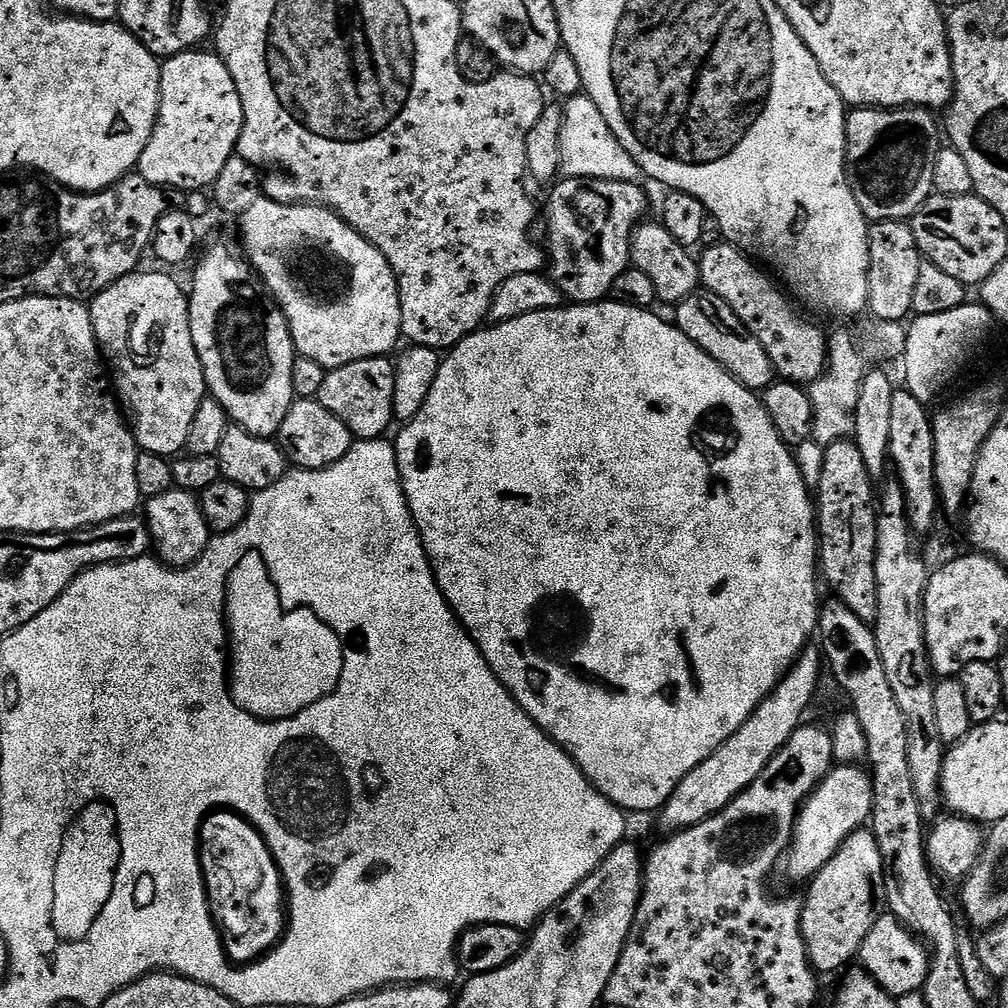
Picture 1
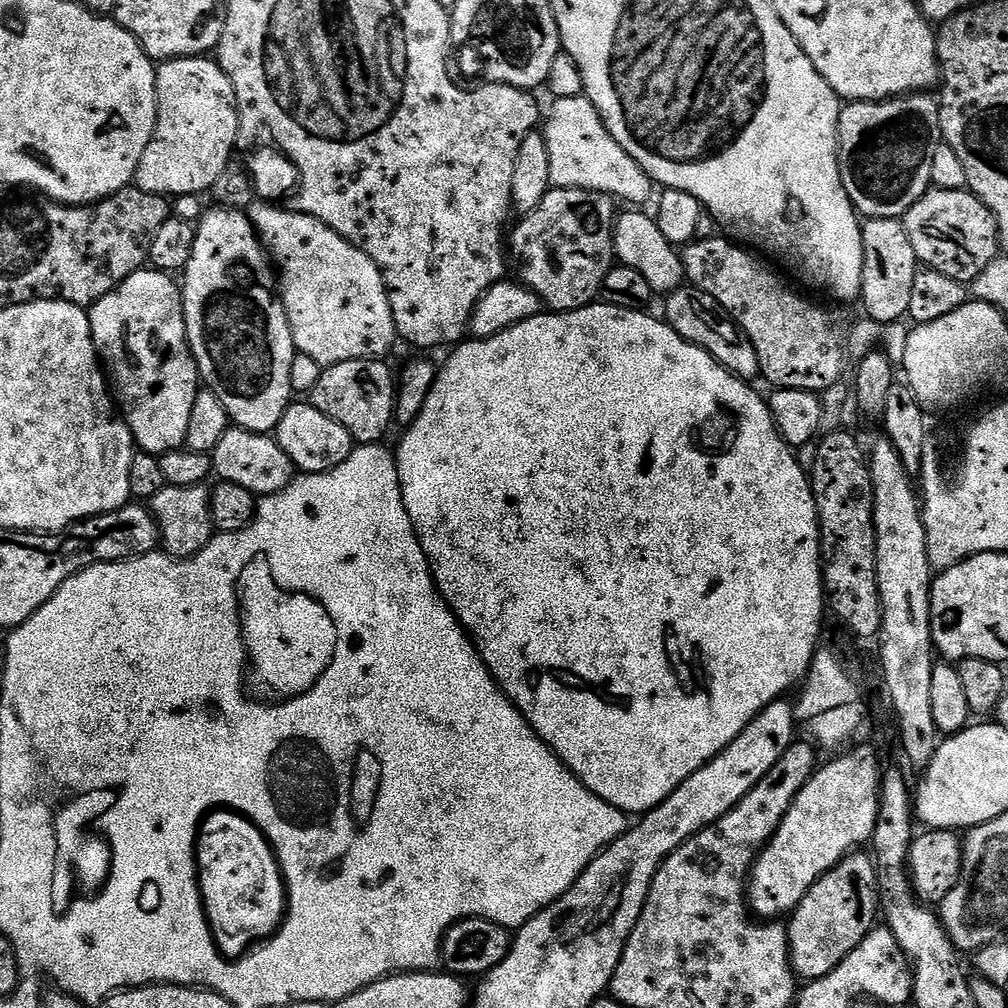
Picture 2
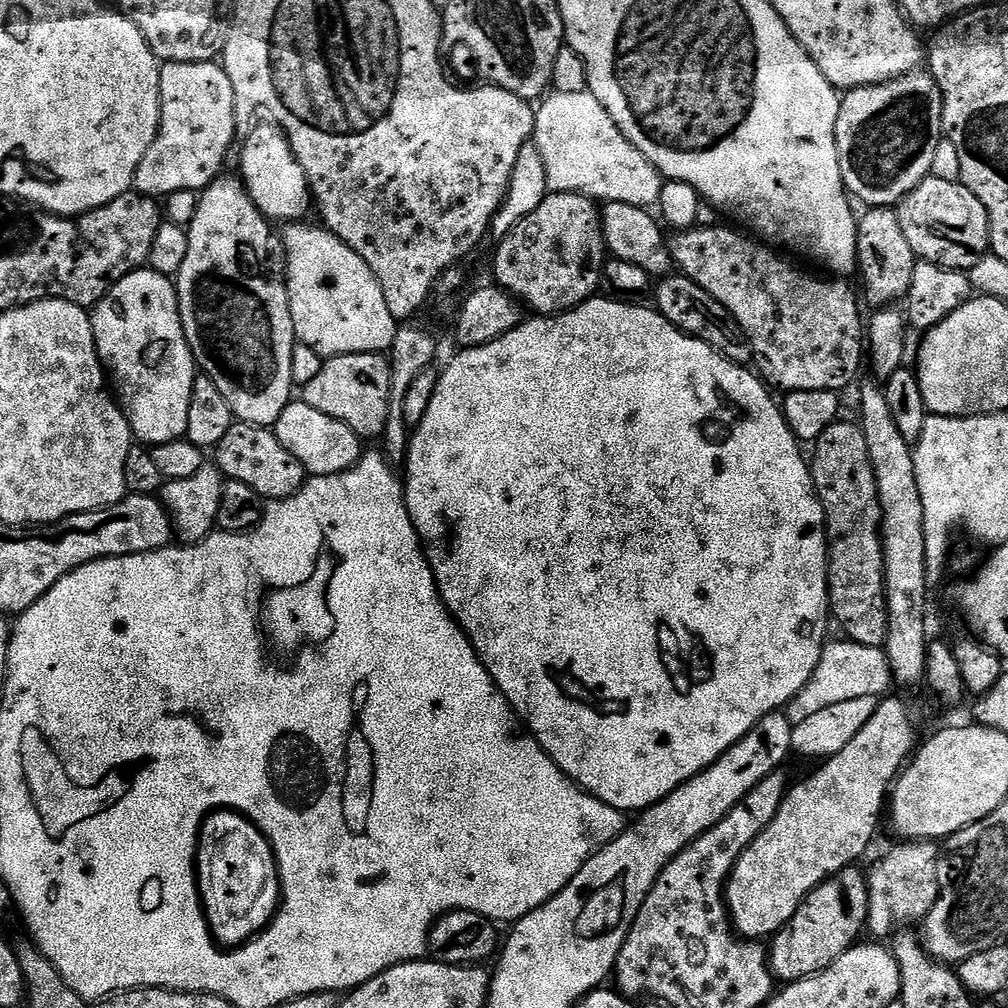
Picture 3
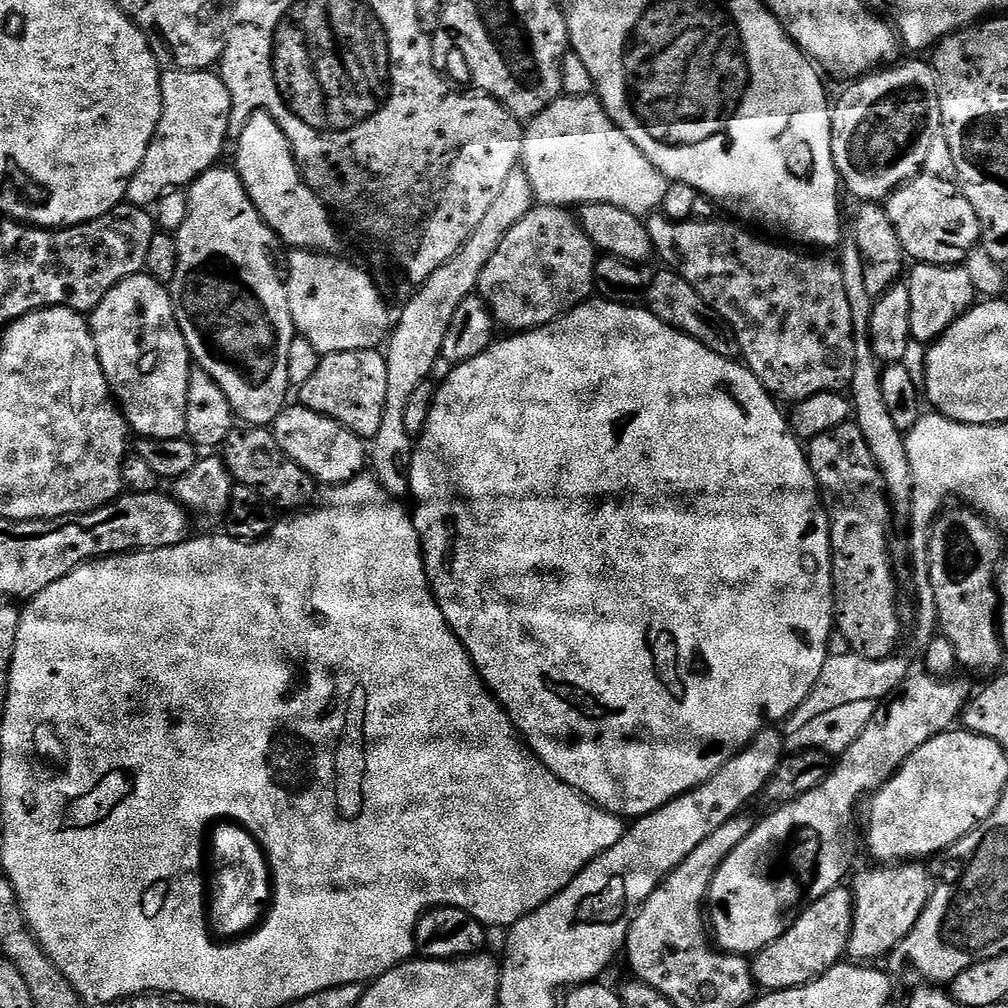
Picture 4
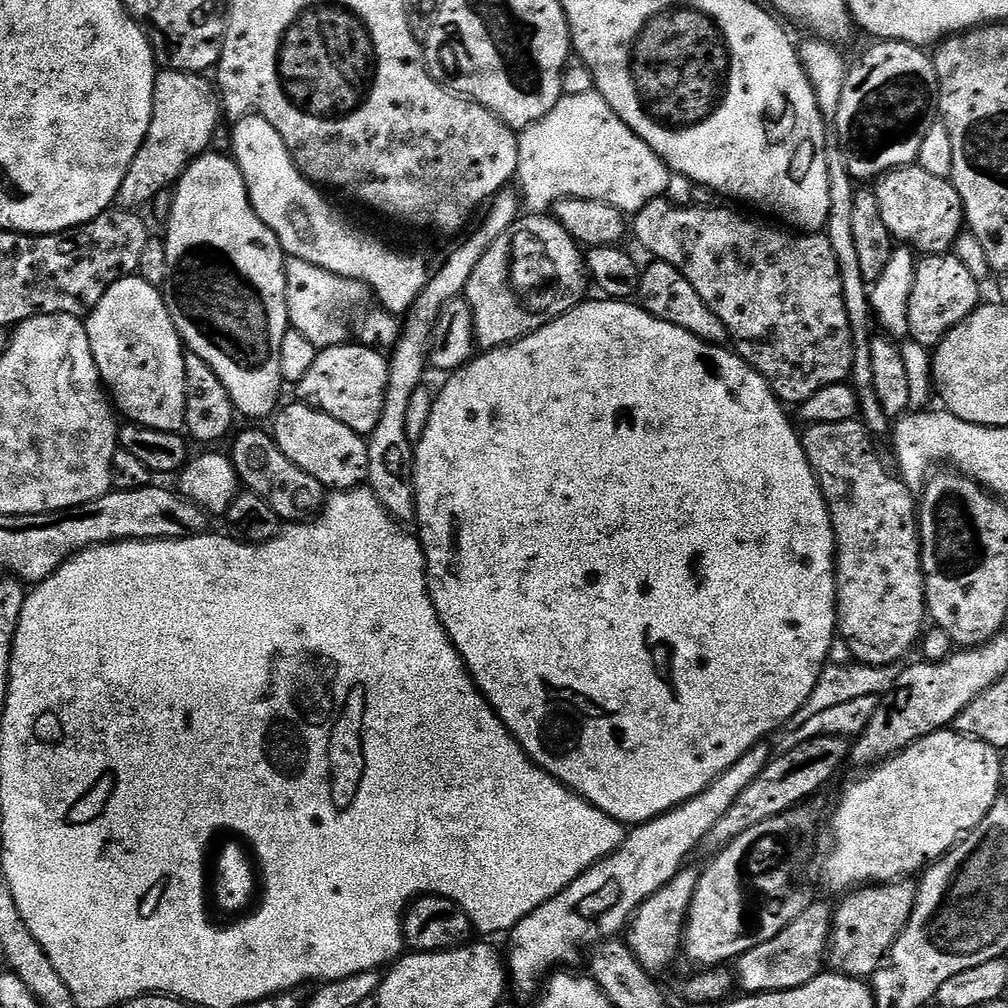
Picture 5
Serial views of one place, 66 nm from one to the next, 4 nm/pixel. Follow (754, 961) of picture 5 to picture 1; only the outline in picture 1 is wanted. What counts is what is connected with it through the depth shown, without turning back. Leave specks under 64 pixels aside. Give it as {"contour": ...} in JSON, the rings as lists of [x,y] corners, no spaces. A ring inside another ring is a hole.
{"contour":[[[862,827],[854,834],[850,834],[850,838],[846,838],[846,842],[842,842],[842,846],[834,854],[834,858],[830,858],[830,862],[826,862],[826,866],[822,866],[822,870],[812,877],[807,888],[808,897],[803,897],[802,900],[800,925],[804,941],[808,947],[808,961],[820,974],[836,972],[839,968],[844,967],[847,969],[849,967],[847,964],[851,960],[857,959],[866,934],[870,934],[876,917],[882,912],[884,859],[880,853],[875,834],[867,827]]]}

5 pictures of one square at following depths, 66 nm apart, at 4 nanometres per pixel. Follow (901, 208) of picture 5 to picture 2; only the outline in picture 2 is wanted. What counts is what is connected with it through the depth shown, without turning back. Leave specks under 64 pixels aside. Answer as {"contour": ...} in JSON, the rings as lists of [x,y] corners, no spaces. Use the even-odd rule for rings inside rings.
{"contour":[[[932,188],[902,217],[917,261],[966,286],[1001,255],[1000,227],[986,205],[967,190]]]}

